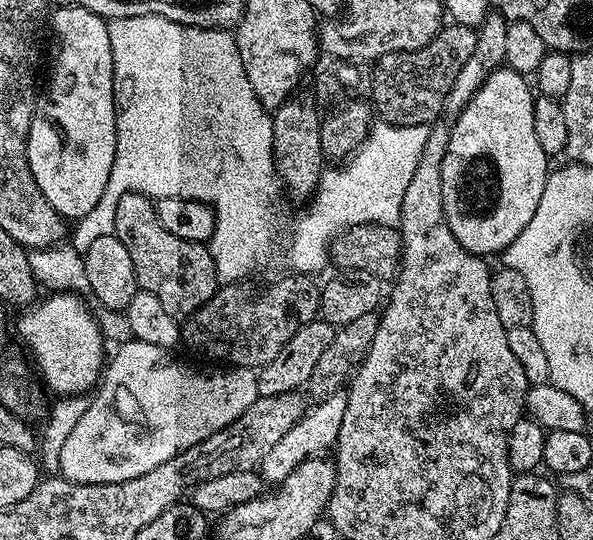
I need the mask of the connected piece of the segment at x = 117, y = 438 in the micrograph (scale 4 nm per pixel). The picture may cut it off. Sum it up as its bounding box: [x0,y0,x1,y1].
[58,340,260,485]

